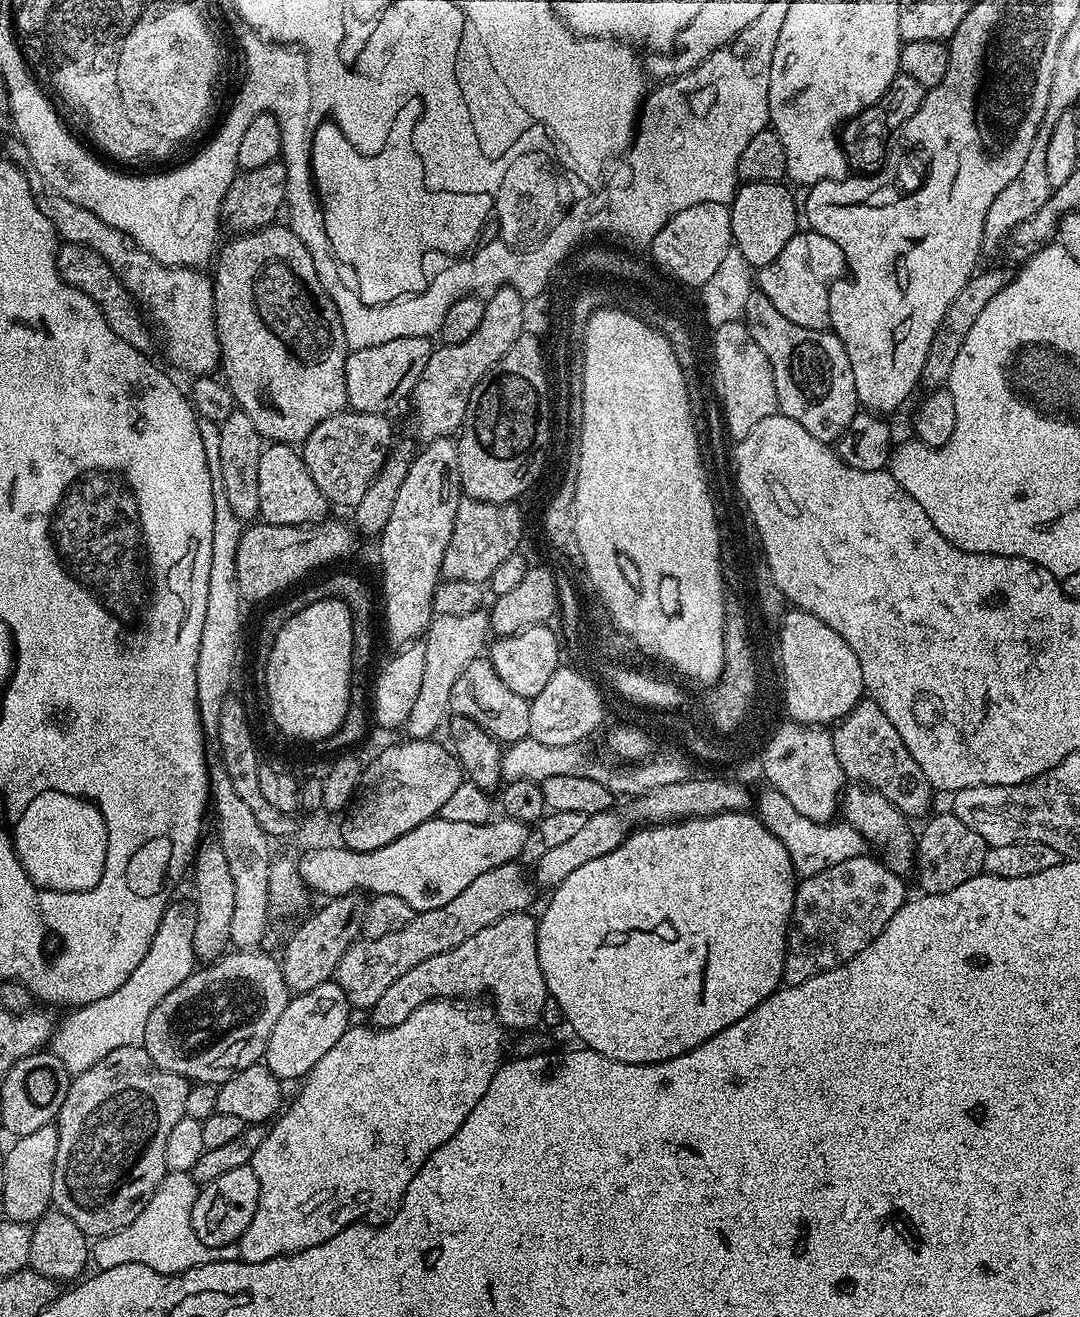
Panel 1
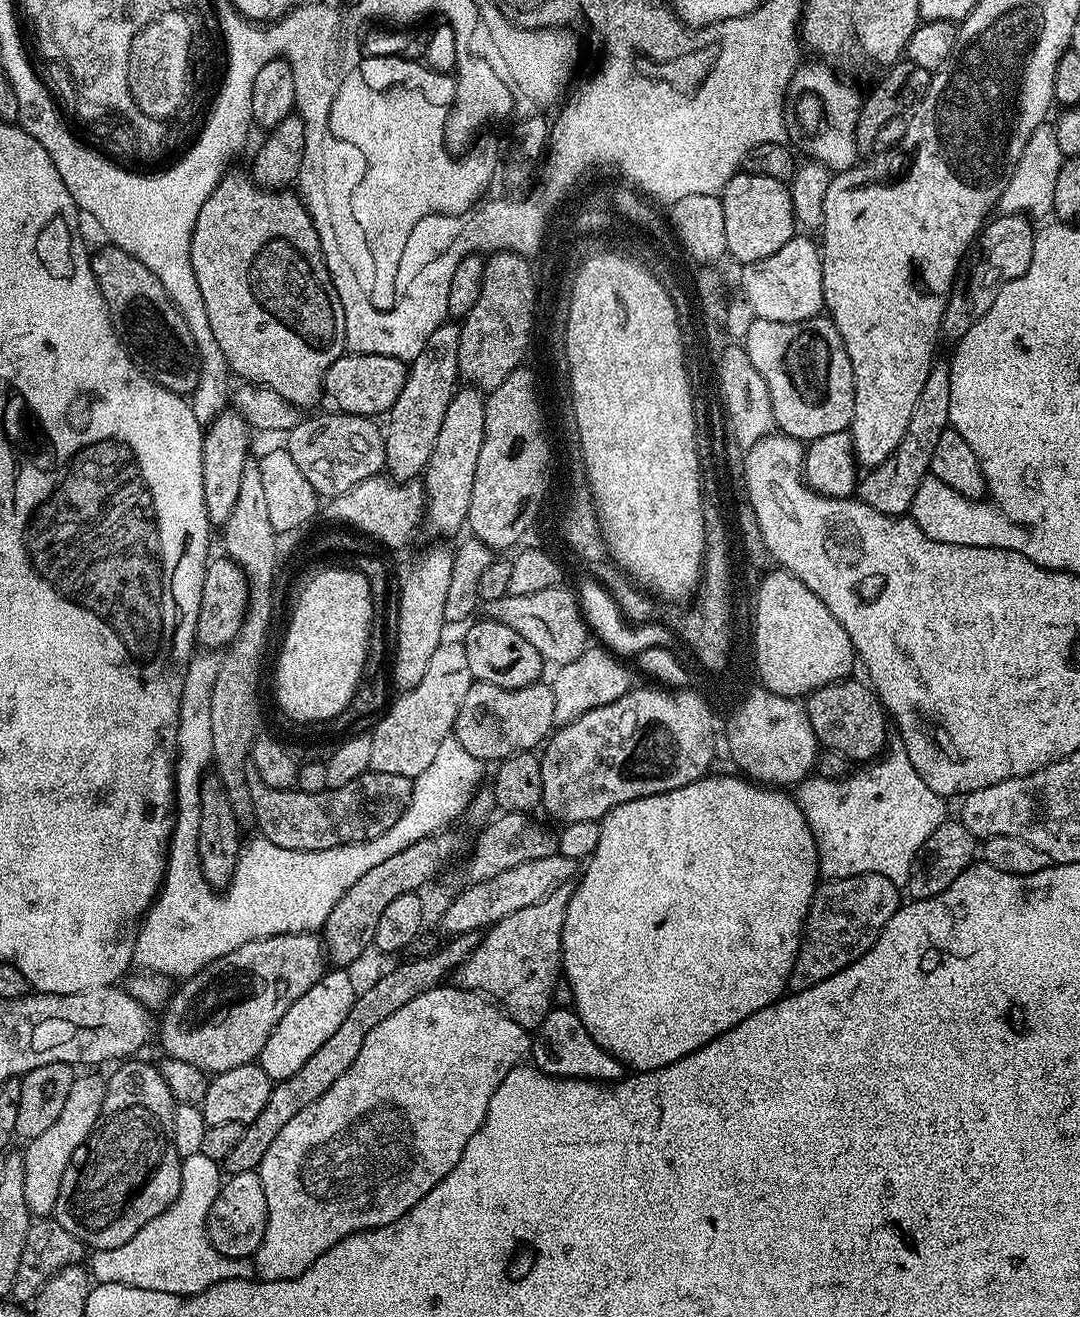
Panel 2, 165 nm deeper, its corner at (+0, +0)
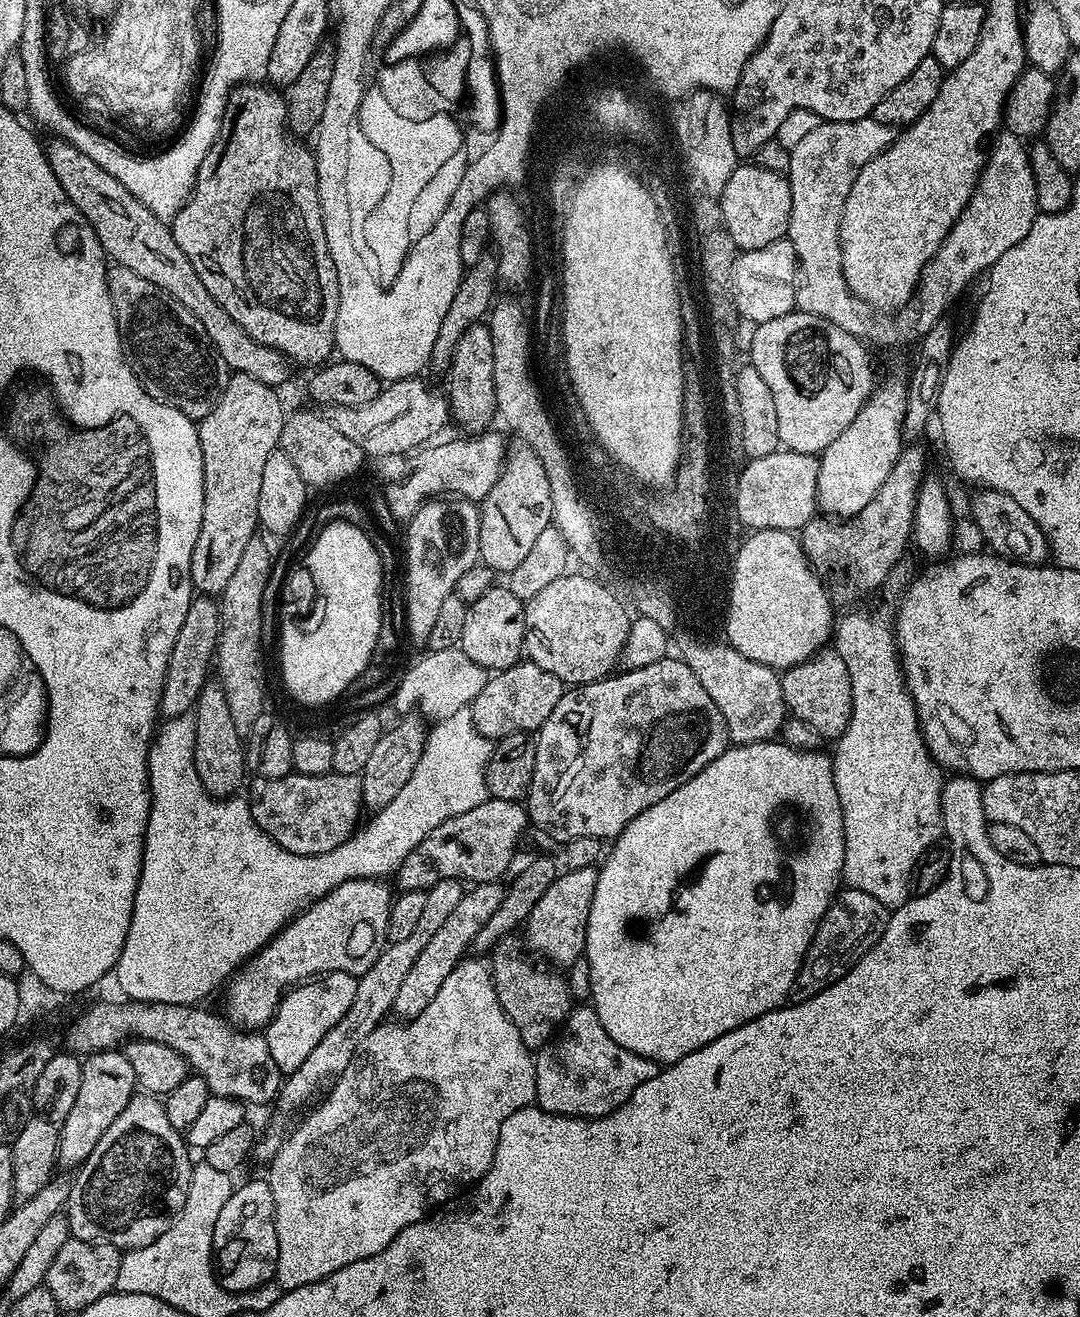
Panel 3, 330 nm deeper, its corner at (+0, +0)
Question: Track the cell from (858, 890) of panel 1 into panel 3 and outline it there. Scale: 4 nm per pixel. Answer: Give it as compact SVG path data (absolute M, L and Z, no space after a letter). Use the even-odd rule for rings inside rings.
M845 887L837 891L810 946L804 955L800 973L796 975L794 996L797 1001L809 1000L834 982L838 982L846 973L880 941L884 927L888 924L889 909L878 898L865 894L863 890Z

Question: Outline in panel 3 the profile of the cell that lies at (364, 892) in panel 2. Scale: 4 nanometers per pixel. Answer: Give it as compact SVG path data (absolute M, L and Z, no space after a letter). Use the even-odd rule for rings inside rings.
M491 798L483 800L478 806L474 806L474 810L466 810L466 814L458 814L454 818L446 818L446 822L442 822L442 826L436 826L434 830L430 830L430 834L426 838L422 838L422 842L418 842L418 846L414 846L414 850L410 850L410 854L406 854L406 858L402 861L400 867L396 869L394 873L395 887L400 892L418 892L432 888L443 880L459 880L461 882L467 882L472 886L477 884L491 884L499 881L501 878L504 878L500 876L506 875L505 877L507 877L509 875L508 867L511 866L512 859L516 856L516 847L519 846L520 839L524 836L524 831L529 831L529 828L528 810L523 803L515 800L493 800Z

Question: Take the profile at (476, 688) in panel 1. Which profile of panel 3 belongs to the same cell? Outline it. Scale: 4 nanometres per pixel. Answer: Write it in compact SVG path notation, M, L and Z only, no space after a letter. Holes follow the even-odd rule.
M521 662L503 668L501 672L489 675L486 686L478 690L478 698L470 705L474 726L489 741L495 742L510 734L535 733L550 718L550 710L558 706L558 698L566 690L563 680L542 670L542 666L531 662Z

